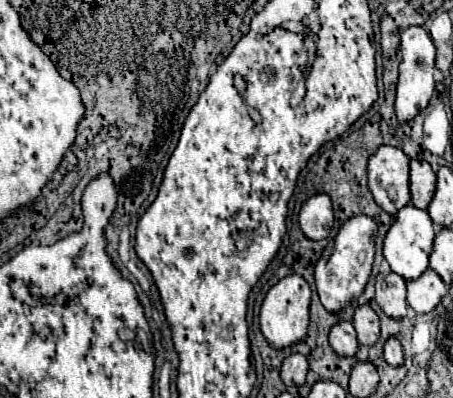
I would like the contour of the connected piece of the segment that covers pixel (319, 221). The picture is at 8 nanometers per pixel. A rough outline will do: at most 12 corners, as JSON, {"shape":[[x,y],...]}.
{"shape":[[326,194],[304,202],[300,228],[310,240],[324,240],[334,222]]}

